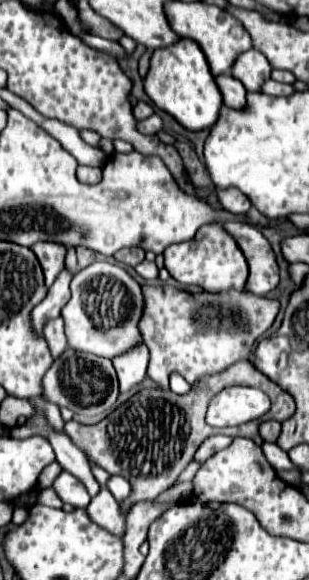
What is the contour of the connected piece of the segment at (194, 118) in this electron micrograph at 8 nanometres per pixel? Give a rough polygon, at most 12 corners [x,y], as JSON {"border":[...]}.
{"border":[[190,38],[150,56],[144,90],[188,130],[214,126],[222,94]]}

